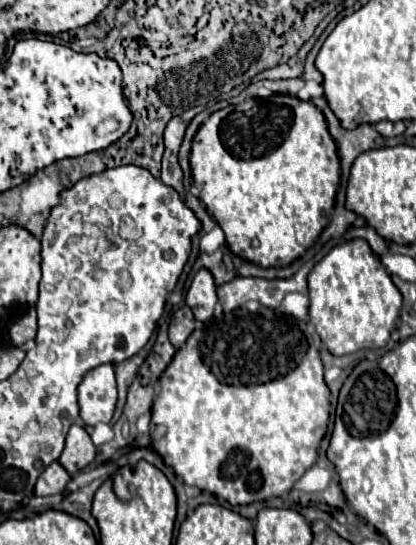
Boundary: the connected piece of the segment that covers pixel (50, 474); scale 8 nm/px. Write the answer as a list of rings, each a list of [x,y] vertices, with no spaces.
[[[52,463],[50,467],[46,467],[46,471],[38,477],[36,489],[34,493],[38,497],[48,497],[48,495],[58,495],[66,489],[66,485],[70,483],[70,475],[68,471],[60,465],[60,463]]]

